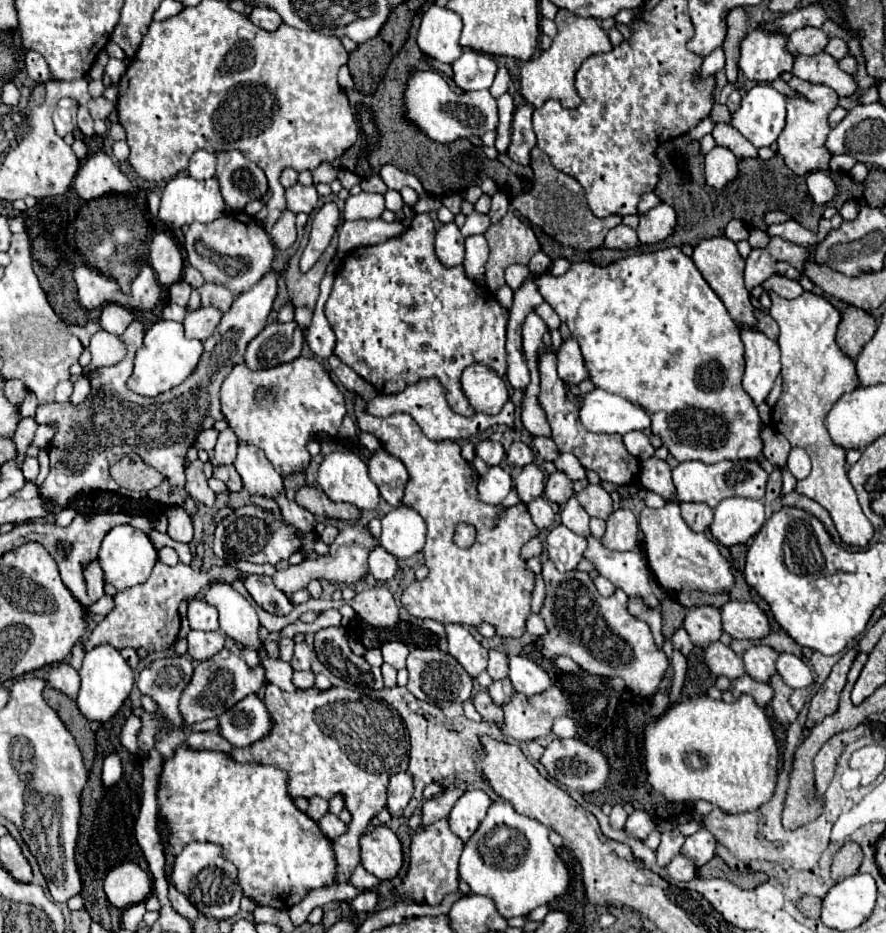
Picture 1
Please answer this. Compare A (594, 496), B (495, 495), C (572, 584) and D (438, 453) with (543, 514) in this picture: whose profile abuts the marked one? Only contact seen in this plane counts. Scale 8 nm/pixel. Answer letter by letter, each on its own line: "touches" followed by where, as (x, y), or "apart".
A: apart
B: apart
C: apart
D: touches (531, 517)

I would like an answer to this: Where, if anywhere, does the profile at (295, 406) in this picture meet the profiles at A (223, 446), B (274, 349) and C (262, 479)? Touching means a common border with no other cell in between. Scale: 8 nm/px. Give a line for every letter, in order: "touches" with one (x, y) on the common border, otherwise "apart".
A: touches (234, 434)
B: touches (271, 367)
C: touches (265, 456)

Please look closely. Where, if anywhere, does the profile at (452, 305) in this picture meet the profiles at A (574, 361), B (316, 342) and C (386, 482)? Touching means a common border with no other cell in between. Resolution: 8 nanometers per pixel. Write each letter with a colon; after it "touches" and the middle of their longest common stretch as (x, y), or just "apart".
A: apart
B: touches (324, 312)
C: apart

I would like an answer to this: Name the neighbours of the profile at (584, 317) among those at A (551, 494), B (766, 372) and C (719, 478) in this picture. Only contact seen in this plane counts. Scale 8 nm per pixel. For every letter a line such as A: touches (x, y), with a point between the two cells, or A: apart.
A: apart
B: touches (744, 369)
C: touches (720, 462)

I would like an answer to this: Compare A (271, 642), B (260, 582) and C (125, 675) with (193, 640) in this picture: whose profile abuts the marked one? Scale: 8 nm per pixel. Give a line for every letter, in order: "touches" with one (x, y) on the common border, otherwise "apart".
A: apart
B: apart
C: apart

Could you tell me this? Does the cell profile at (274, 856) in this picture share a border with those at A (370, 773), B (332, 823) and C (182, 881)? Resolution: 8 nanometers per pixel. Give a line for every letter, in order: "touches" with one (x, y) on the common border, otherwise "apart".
A: touches (268, 764)
B: touches (323, 831)
C: touches (221, 856)

